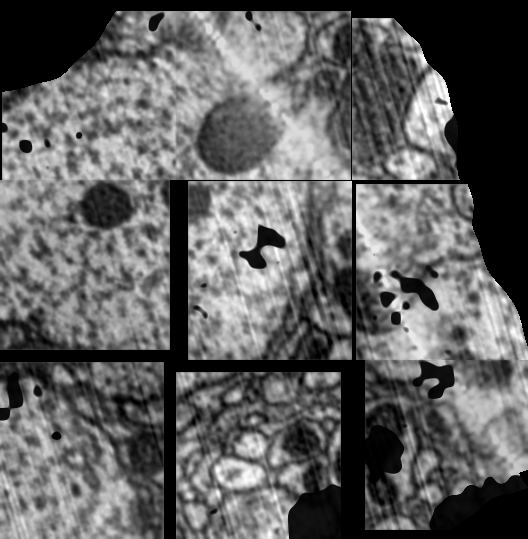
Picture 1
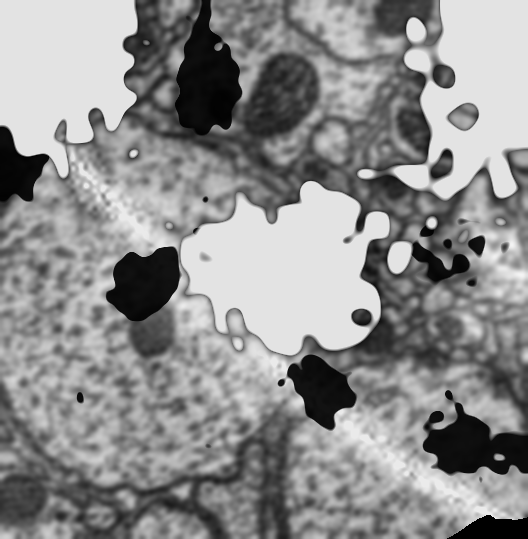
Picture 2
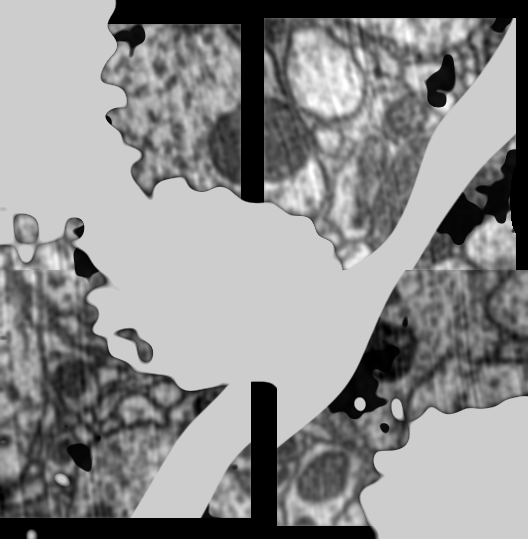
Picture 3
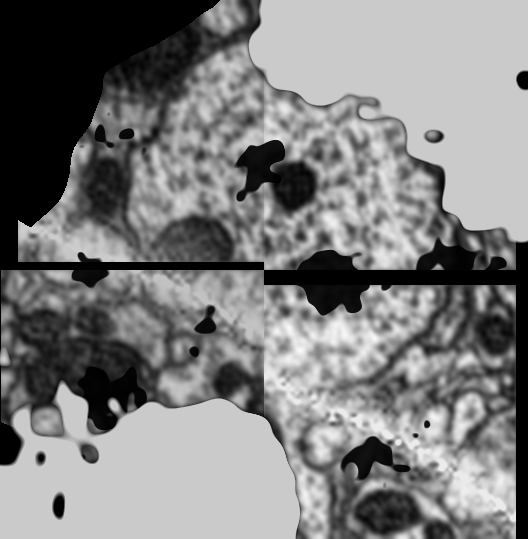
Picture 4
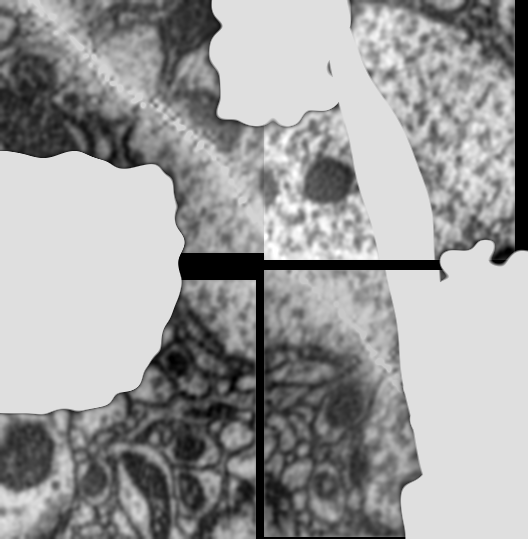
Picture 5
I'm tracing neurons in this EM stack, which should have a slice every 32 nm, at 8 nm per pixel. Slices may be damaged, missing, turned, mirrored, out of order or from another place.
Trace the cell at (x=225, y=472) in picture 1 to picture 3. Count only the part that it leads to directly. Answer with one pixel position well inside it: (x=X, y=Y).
(x=134, y=408)

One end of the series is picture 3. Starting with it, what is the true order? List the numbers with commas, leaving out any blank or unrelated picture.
3, 4, 1, 2, 5

